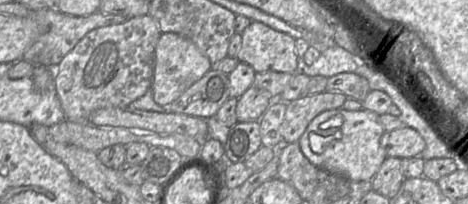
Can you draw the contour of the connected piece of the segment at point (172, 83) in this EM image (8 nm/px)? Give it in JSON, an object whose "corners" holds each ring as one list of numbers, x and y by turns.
{"corners":[[162,33,155,49,154,75,150,89,154,101,161,106,170,104,211,69,210,60,192,41,176,33]]}

